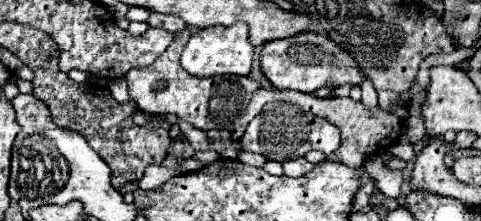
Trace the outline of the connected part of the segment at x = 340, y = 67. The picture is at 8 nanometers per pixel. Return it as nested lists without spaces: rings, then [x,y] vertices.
[[[301,33],[291,39],[277,39],[265,43],[261,49],[261,71],[277,89],[291,89],[301,93],[315,93],[321,87],[339,87],[345,83],[359,85],[365,75],[359,71],[351,55],[337,47],[329,37],[315,33]]]

